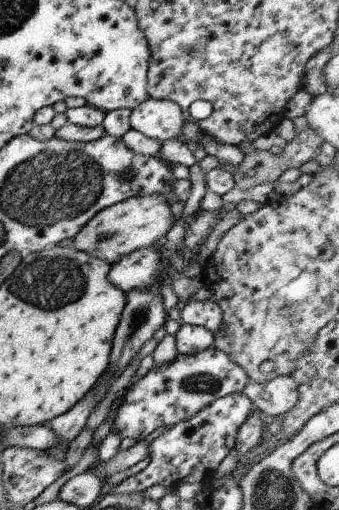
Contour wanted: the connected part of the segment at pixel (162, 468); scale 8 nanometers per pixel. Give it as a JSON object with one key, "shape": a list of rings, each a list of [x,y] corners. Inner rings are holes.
{"shape":[[[234,393],[205,406],[192,418],[172,425],[151,442],[151,462],[145,470],[127,478],[113,493],[145,491],[162,484],[167,491],[177,489],[183,483],[207,483],[213,481],[216,470],[236,446],[236,437],[241,426],[250,418],[254,405],[243,393]]]}

